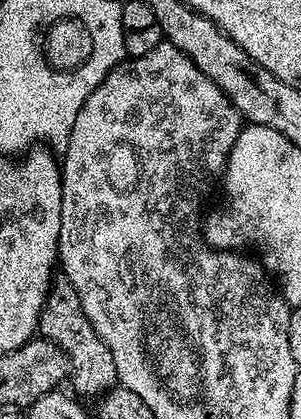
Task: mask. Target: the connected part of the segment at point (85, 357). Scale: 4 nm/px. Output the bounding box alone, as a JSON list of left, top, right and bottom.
[38,278,118,398]

